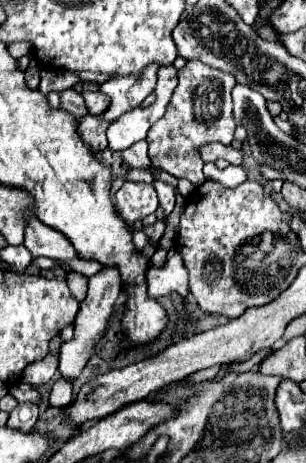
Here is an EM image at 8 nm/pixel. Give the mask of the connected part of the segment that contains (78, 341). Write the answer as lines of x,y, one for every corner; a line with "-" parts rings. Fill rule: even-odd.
102,267
102,271
98,271
96,275
90,277
88,281
88,295
80,305
80,311
76,315
76,329
74,329
74,337
62,345
60,349
60,365
58,371
68,377
68,379
76,379
80,375
80,371
84,369
86,361
90,359
90,355
94,353
94,345
96,341
102,337
106,323
112,315
114,309
114,301
118,297
118,293
122,291
122,279
120,279
120,271
116,267

